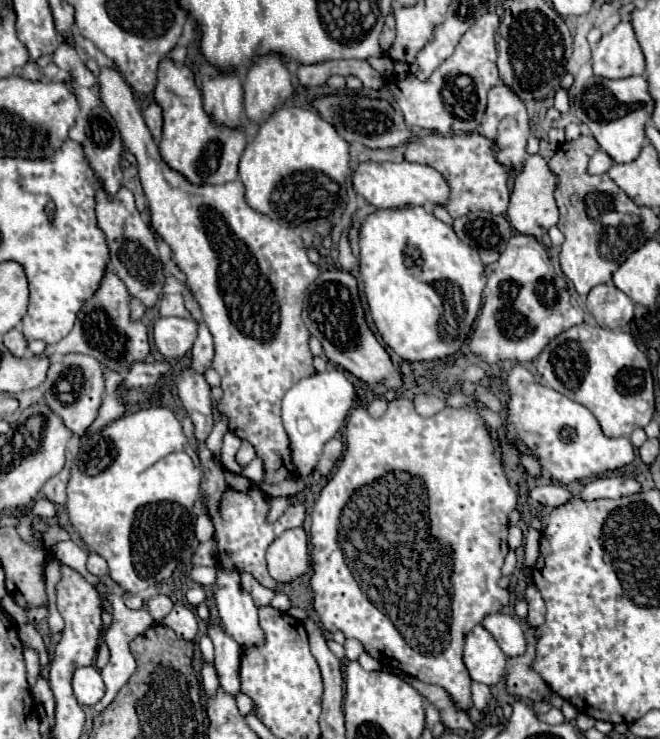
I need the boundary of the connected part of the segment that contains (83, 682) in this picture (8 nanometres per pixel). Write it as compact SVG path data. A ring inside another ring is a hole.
M94 665L78 667L72 675L72 689L80 705L96 705L96 701L100 701L104 695L104 681L100 677L100 671Z

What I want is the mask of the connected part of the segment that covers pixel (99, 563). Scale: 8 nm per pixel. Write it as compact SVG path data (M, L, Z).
M94 551L88 553L88 563L86 563L86 567L88 567L90 573L94 573L94 575L98 575L98 577L106 577L106 575L108 575L108 563L106 563L98 553L94 553Z

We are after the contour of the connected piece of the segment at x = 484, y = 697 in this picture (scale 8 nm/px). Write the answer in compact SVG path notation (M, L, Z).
M472 683L472 699L474 699L474 707L482 711L488 705L488 701L492 699L490 687L488 685L480 685L480 683Z

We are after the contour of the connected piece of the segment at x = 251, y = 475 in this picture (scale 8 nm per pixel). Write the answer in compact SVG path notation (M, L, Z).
M260 459L252 461L250 465L246 465L240 475L250 479L250 481L262 481L262 463L260 463Z

